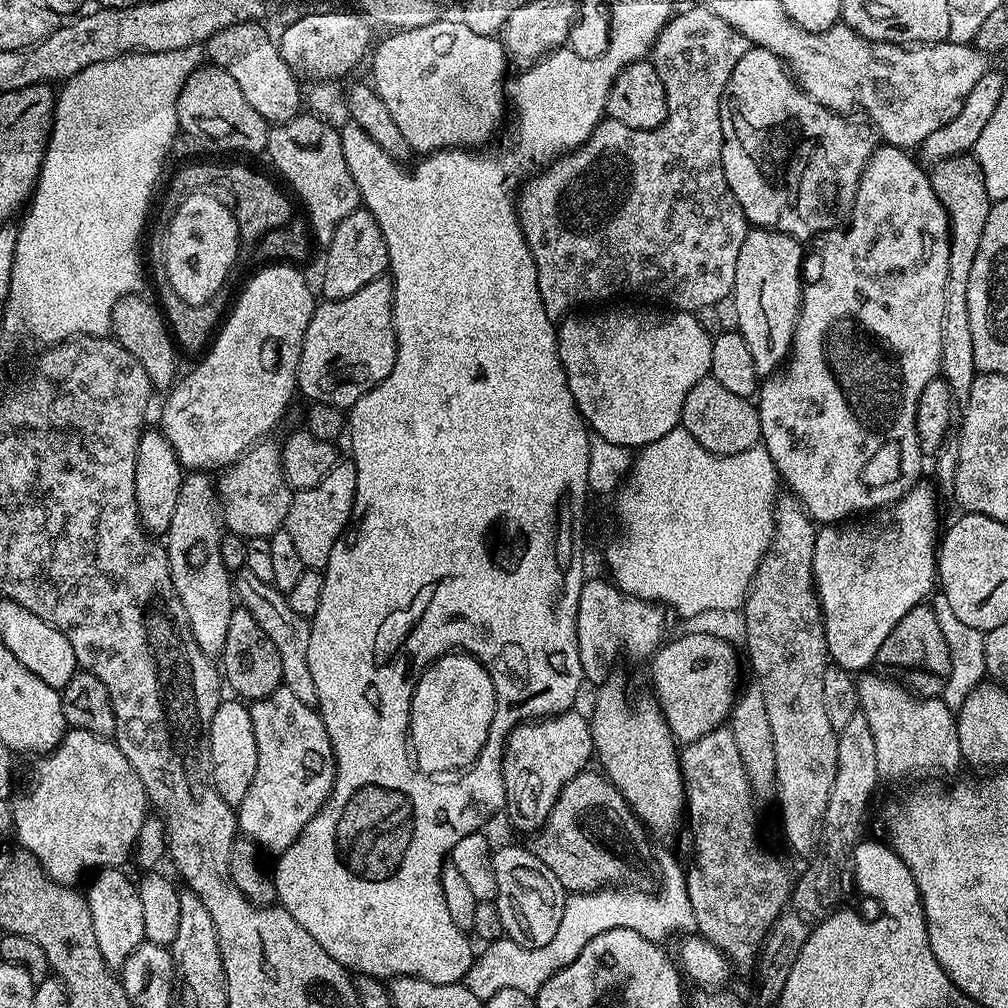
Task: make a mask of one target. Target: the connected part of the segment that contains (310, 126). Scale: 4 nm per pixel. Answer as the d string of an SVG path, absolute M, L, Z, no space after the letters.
M301 114L284 124L269 127L266 156L284 175L283 183L300 195L304 208L308 211L306 223L312 239L317 245L326 246L338 230L338 222L346 218L355 208L361 207L360 191L354 178L348 173L346 154L342 154L342 142L337 129L319 116Z

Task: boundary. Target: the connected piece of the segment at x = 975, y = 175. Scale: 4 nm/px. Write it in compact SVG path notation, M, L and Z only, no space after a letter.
M975 155L951 156L930 168L934 194L948 215L948 241L950 242L950 270L946 278L946 310L942 322L942 378L950 386L957 401L967 400L970 386L978 374L974 366L974 337L970 334L970 309L966 306L966 286L970 286L970 270L986 230L986 218L993 201L988 196L984 175Z

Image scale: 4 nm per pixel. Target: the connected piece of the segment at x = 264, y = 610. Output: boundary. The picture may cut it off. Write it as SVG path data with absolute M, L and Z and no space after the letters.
M247 570L241 571L234 580L234 592L239 603L250 614L254 614L254 622L266 630L270 642L278 646L278 658L282 662L283 687L290 690L290 694L297 696L300 701L315 705L318 690L314 687L314 678L310 674L308 661L308 647L310 646L311 623L305 617L299 616L288 605L288 597L279 592L272 584L254 578Z

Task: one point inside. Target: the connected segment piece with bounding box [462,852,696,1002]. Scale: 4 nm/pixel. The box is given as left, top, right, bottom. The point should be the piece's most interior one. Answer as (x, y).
(502, 965)

